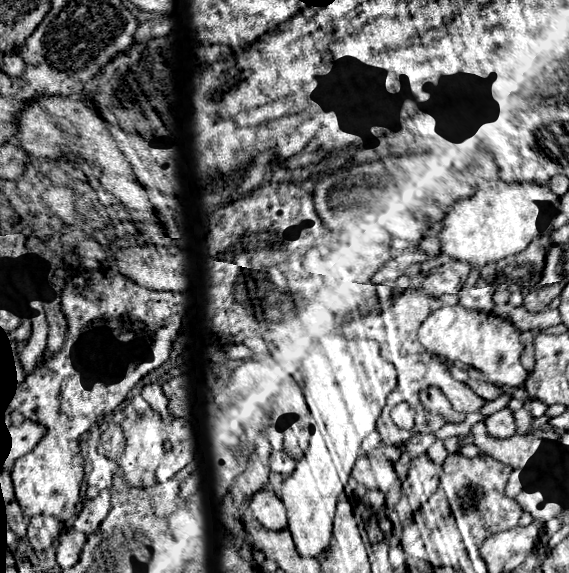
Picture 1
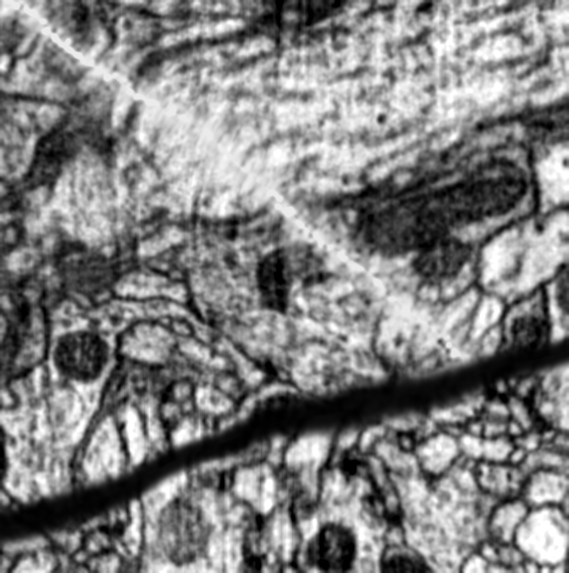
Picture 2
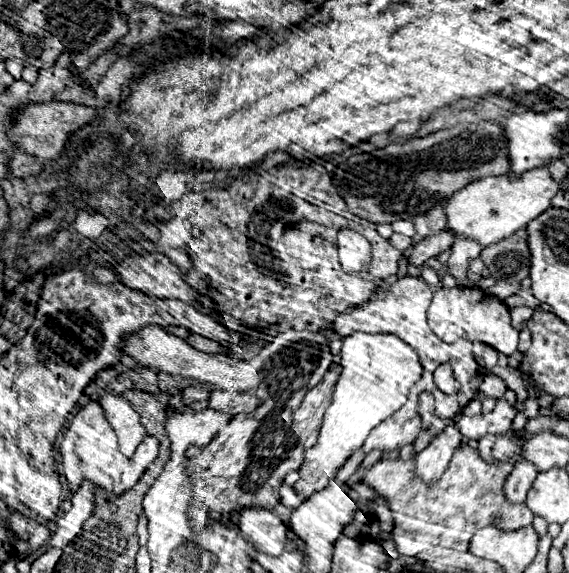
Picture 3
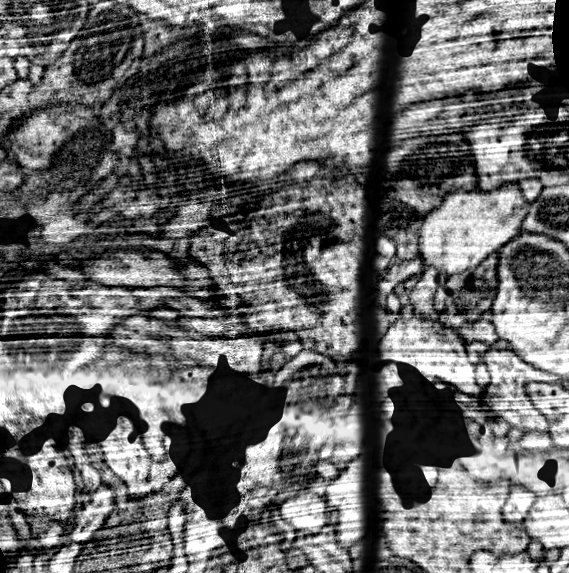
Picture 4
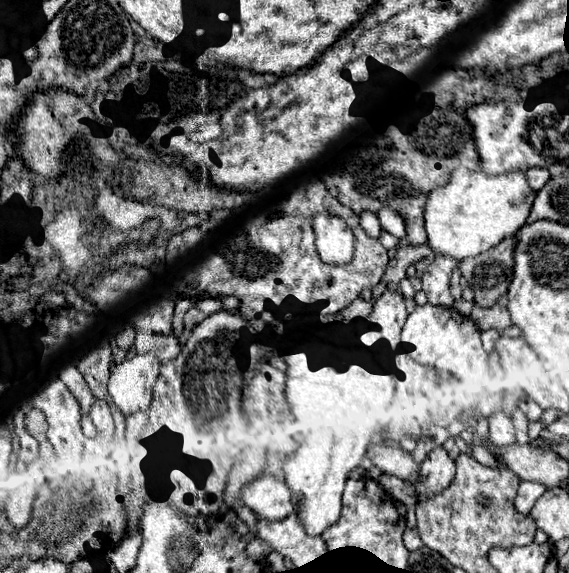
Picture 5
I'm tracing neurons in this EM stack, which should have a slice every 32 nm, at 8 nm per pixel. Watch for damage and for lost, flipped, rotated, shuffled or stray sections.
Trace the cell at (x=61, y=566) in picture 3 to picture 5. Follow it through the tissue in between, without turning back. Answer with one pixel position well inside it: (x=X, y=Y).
(x=86, y=511)

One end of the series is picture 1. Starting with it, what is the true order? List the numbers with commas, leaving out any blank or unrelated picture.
1, 5, 4, 3, 2

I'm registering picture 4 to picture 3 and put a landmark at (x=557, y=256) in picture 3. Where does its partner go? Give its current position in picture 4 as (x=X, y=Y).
(x=521, y=287)

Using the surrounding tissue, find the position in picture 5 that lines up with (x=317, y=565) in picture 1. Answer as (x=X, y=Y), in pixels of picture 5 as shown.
(x=326, y=544)

